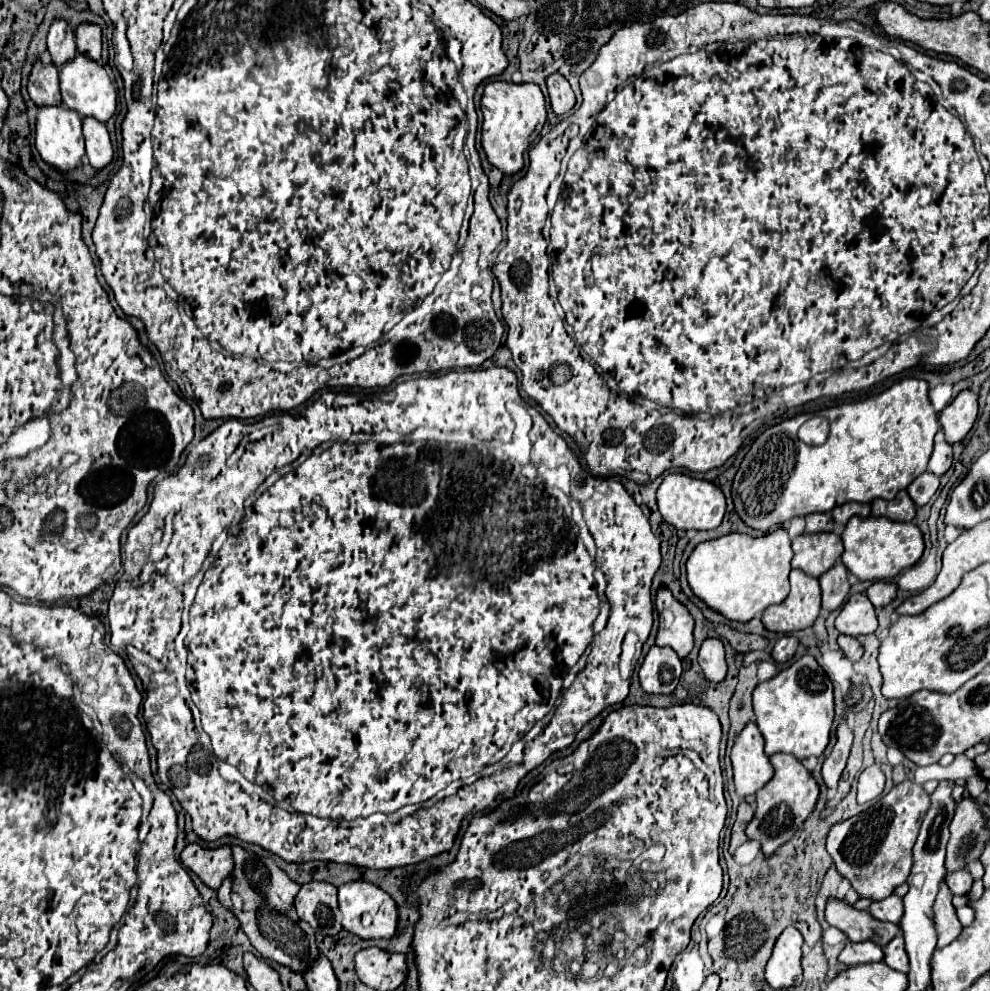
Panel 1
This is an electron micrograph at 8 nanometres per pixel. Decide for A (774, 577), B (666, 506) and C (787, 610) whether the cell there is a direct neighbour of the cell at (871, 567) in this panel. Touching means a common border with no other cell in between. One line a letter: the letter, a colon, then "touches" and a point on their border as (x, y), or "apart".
A: apart
B: apart
C: apart

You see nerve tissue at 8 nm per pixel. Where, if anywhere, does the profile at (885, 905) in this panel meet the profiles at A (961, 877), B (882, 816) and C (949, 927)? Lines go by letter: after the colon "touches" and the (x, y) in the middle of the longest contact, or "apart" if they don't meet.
A: apart
B: touches (883, 898)
C: apart

